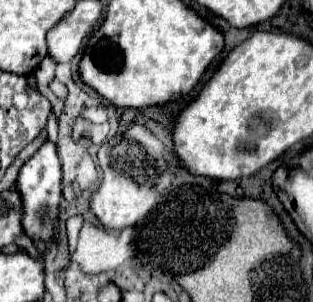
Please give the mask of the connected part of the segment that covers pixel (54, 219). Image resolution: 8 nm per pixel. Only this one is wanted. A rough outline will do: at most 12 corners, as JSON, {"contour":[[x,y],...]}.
{"contour":[[48,140],[20,170],[22,230],[58,242],[62,164]]}

